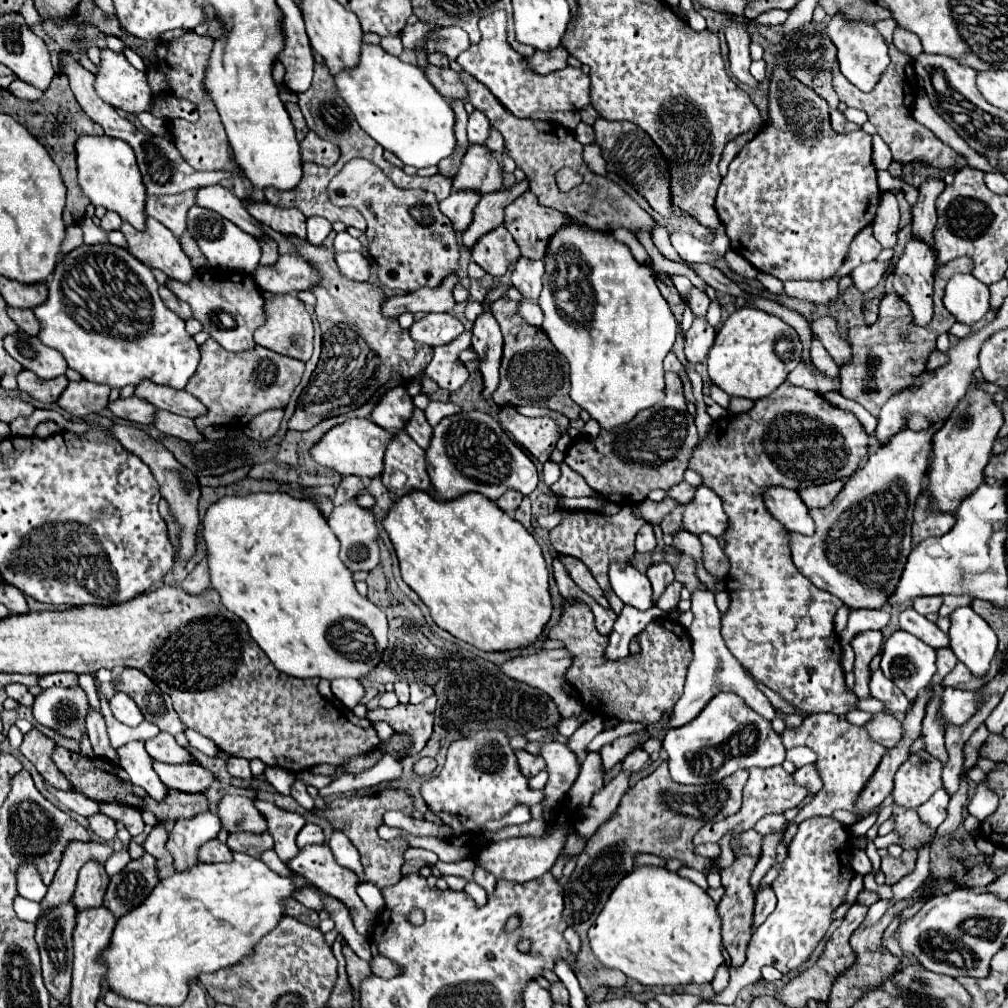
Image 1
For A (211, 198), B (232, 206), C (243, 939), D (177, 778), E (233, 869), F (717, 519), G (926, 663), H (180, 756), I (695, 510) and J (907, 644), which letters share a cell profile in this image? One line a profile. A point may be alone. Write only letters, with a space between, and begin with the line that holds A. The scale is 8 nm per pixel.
A B
C E
D
F I
G J
H

